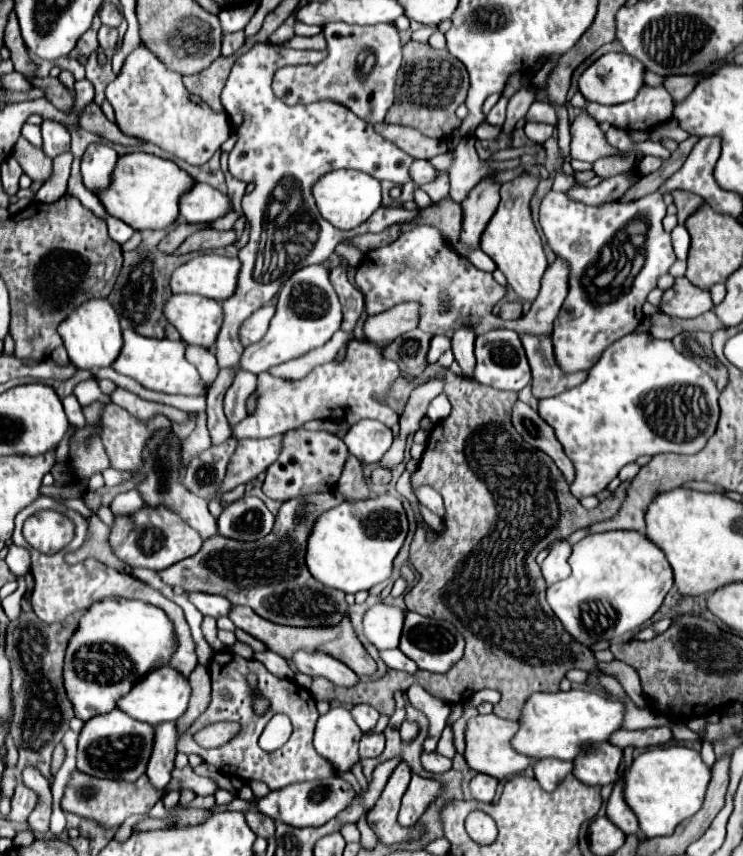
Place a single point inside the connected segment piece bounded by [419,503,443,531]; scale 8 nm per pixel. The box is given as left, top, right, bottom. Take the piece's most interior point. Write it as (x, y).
(436, 523)

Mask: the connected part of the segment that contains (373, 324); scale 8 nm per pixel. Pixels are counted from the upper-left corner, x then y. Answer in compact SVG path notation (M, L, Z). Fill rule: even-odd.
M419 301L399 303L389 311L373 315L365 321L367 341L377 341L377 345L383 347L385 343L391 343L391 339L403 335L405 331L415 329L419 325L419 315L421 315Z

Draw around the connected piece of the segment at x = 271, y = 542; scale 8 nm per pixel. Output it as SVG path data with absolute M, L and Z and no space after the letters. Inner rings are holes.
M339 491L293 497L281 505L273 531L263 539L245 543L217 533L203 541L199 553L159 571L159 575L171 587L179 585L185 591L223 595L233 605L247 605L259 617L279 625L333 627L349 613L349 605L341 591L313 579L305 563L305 553L317 517L343 501L345 497Z

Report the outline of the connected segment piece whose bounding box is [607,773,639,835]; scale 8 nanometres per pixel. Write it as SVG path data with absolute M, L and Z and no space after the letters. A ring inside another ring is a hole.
M621 773L621 777L619 777L619 781L615 783L613 793L611 793L609 801L607 801L607 817L609 817L625 835L639 833L637 817L635 817L635 813L631 811L631 807L625 803L623 789L625 789L625 773Z

